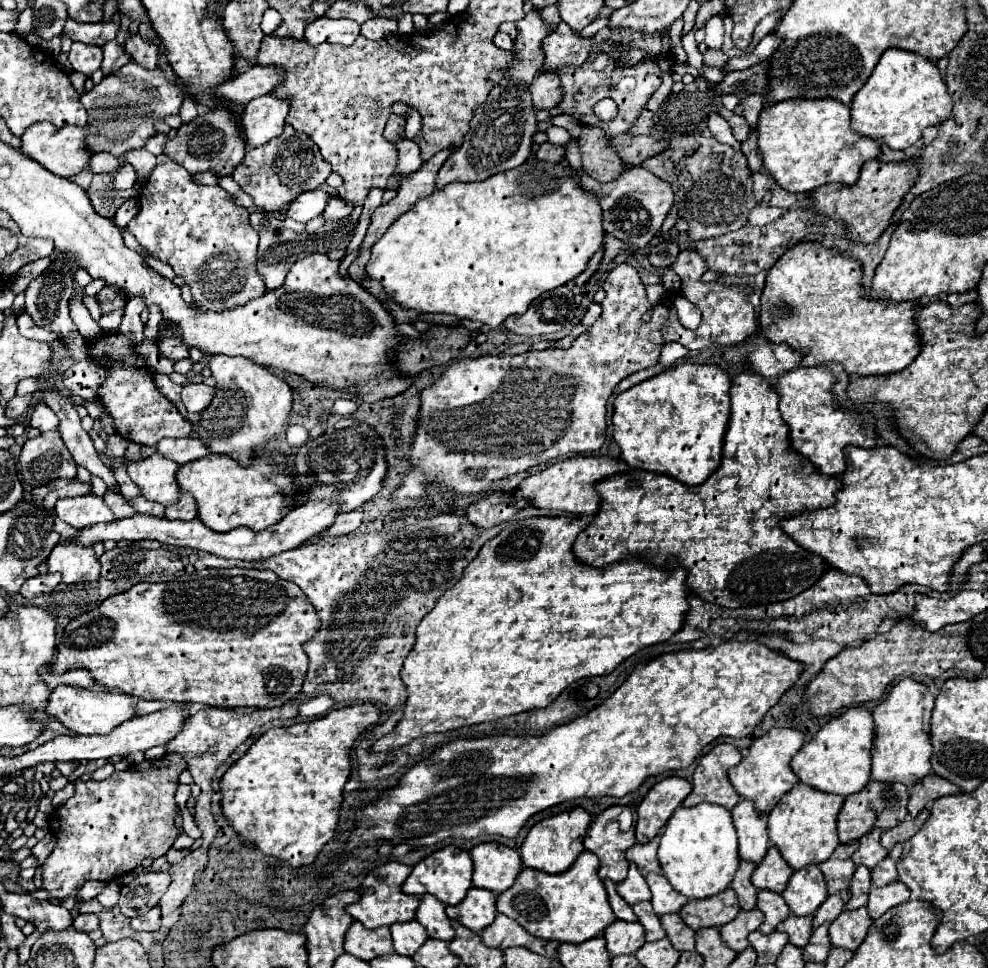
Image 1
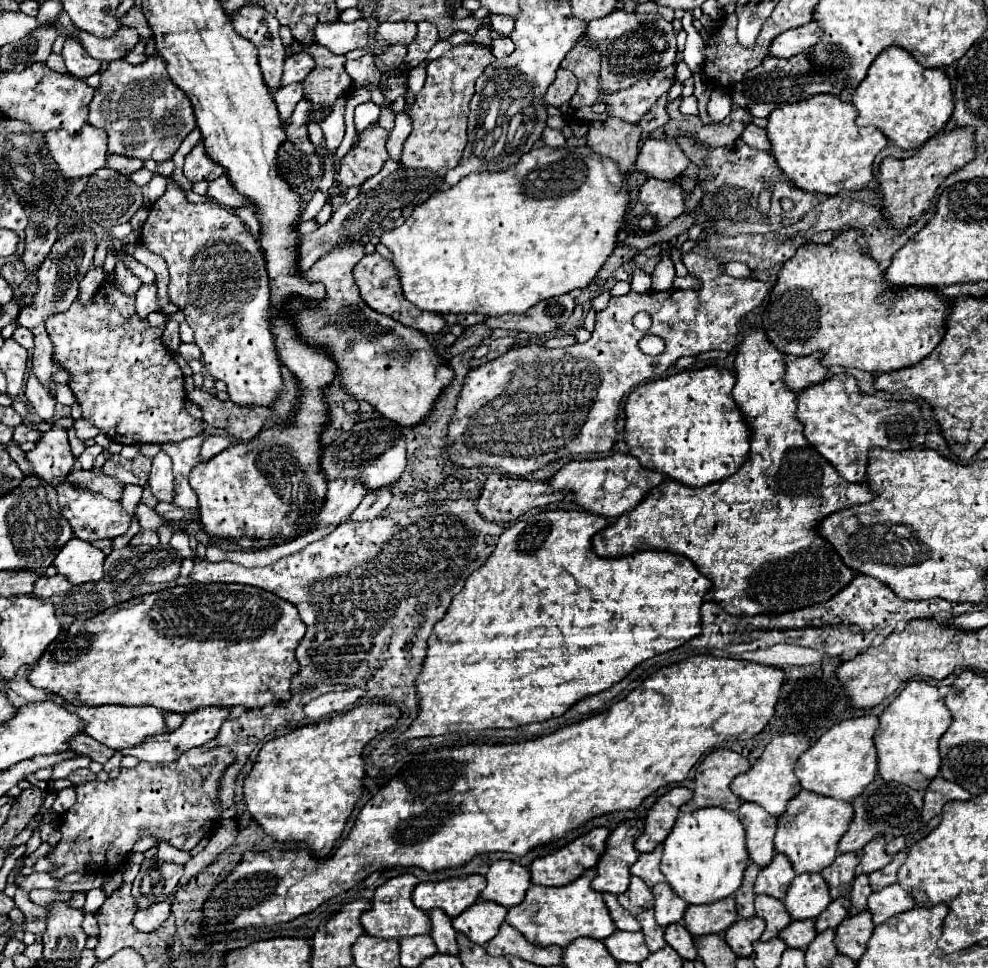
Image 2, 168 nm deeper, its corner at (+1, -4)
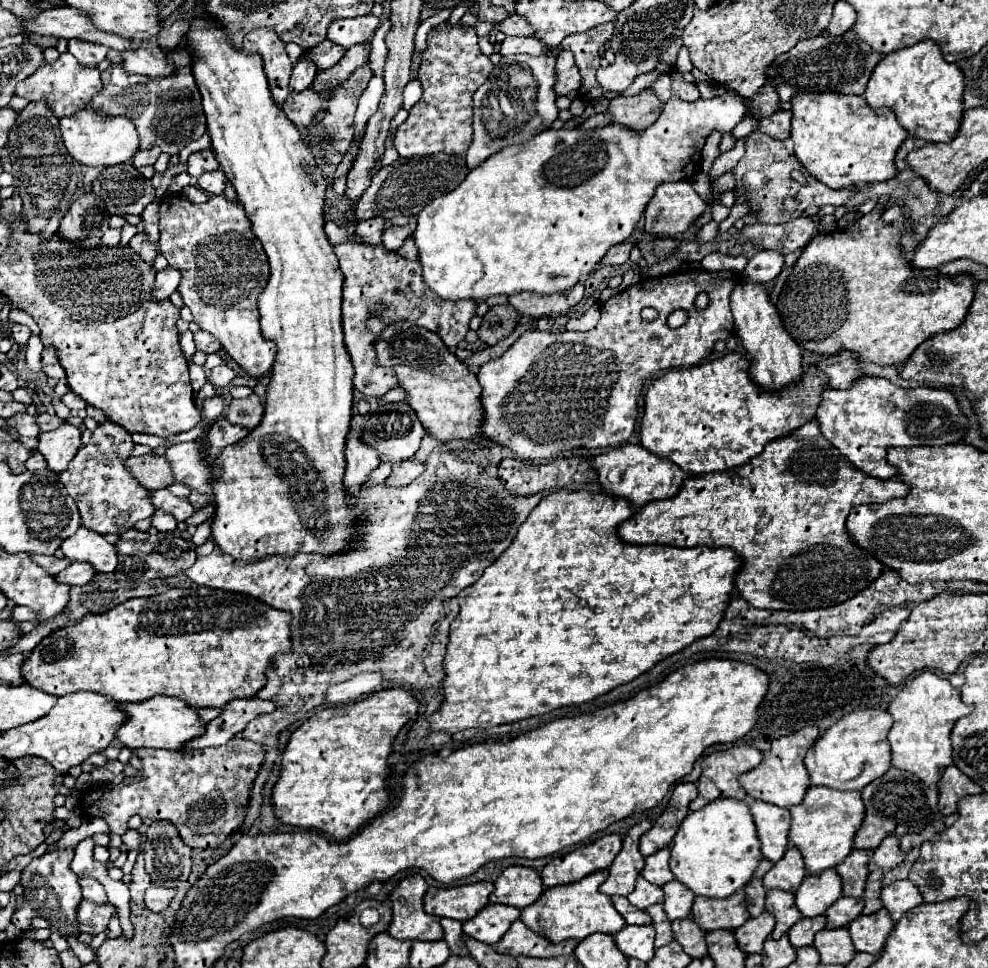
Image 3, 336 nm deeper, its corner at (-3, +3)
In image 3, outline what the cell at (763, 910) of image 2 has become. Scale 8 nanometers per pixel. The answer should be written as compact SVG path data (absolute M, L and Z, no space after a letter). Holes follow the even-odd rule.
M768 891L766 893L766 911L776 917L776 927L772 931L772 937L782 937L798 919L802 919L800 911L794 905L794 895L788 891Z

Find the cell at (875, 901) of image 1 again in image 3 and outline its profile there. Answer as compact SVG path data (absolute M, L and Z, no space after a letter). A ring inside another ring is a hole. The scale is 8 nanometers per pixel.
M900 879L882 889L882 903L888 909L890 917L894 921L898 921L898 917L902 917L902 913L906 913L912 907L922 903L922 895L908 879Z

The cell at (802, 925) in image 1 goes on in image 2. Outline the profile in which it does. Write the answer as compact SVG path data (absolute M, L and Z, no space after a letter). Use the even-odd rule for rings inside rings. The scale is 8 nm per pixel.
M796 920L790 922L788 928L780 932L780 938L790 946L798 950L806 950L808 944L814 940L816 930L814 930L814 920Z

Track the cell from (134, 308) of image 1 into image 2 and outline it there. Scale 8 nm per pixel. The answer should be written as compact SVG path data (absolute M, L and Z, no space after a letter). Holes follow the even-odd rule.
M142 284L136 292L136 312L140 318L146 318L152 312L158 312L158 288L156 284Z

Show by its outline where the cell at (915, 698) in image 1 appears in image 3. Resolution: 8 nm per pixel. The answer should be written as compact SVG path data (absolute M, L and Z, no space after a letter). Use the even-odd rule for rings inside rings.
M922 671L910 685L902 687L888 707L888 713L894 717L894 725L888 733L892 745L892 767L914 773L922 783L934 785L944 769L952 765L950 731L954 723L970 711L972 707L962 703L960 691L954 689L948 679L942 679L932 671Z

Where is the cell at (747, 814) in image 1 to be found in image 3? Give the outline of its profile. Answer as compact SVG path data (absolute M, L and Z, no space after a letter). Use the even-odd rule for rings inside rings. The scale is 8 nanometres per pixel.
M752 799L750 813L754 817L758 839L762 843L762 855L776 863L788 847L788 829L790 829L790 811L770 805L766 801Z

